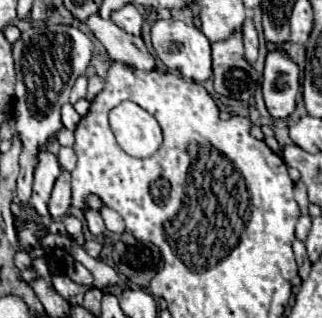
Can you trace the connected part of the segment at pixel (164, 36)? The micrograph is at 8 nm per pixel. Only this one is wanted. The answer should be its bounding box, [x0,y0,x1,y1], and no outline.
[151,20,211,84]

